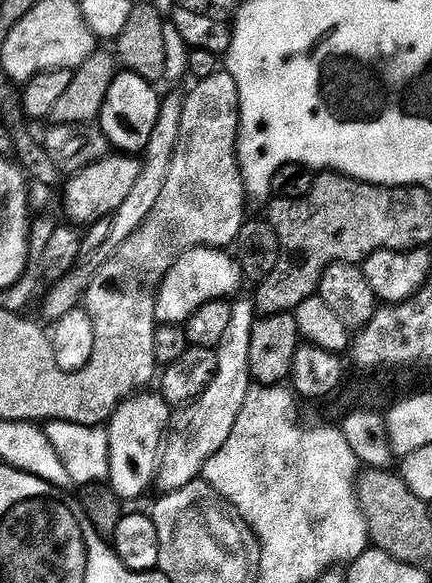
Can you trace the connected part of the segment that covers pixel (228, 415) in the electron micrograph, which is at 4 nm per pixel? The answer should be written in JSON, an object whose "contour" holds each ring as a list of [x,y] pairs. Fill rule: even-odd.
{"contour":[[[249,298],[241,299],[232,306],[232,322],[221,347],[217,348],[213,381],[197,399],[173,412],[156,482],[159,492],[179,491],[181,487],[195,482],[205,472],[206,462],[228,441],[244,409],[244,401],[252,386],[250,346],[256,308]]]}

